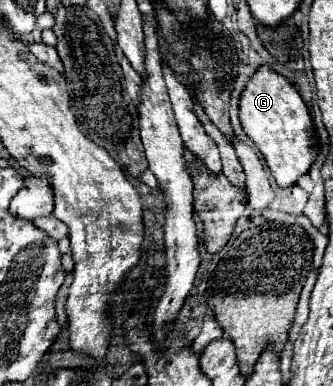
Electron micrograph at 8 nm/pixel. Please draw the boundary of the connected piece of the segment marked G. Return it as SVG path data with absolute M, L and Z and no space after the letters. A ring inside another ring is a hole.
M261 66L247 82L239 100L239 120L245 134L263 154L275 182L279 186L293 186L299 176L307 174L315 162L313 150L313 122L307 104L299 92L269 66Z

